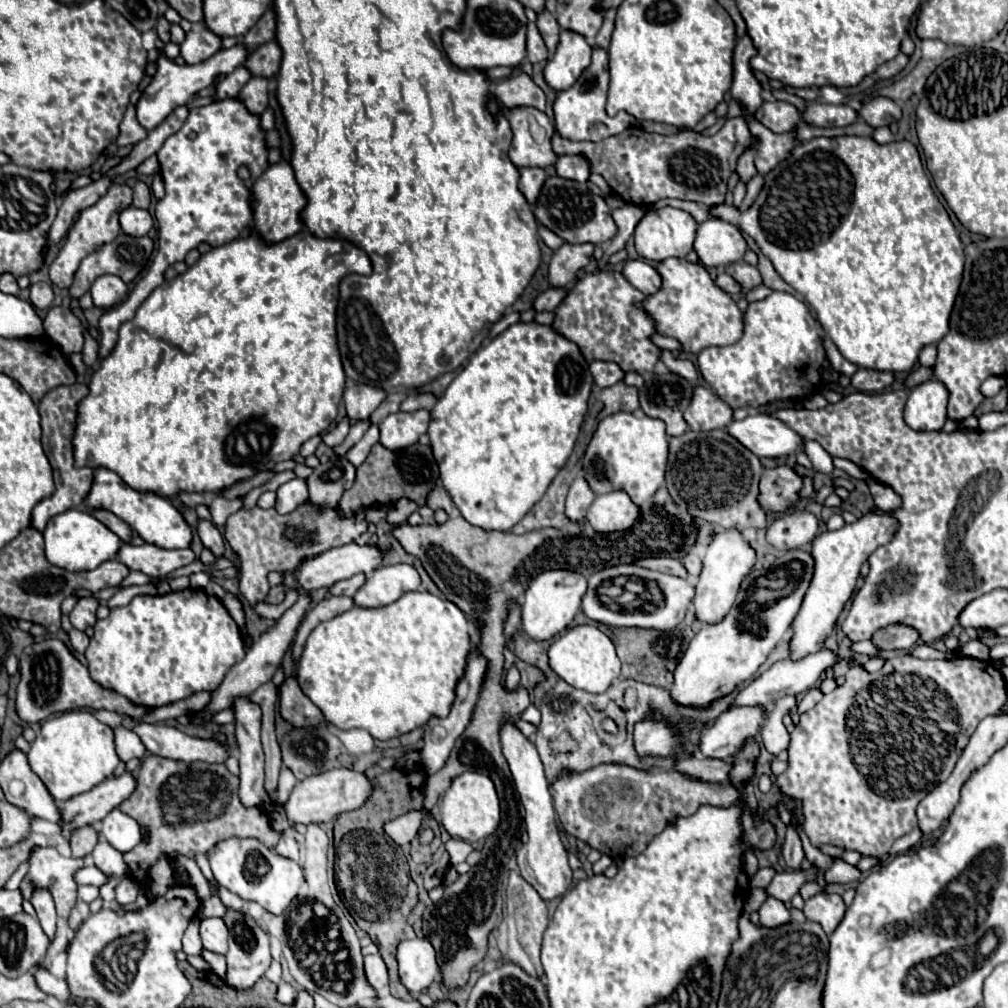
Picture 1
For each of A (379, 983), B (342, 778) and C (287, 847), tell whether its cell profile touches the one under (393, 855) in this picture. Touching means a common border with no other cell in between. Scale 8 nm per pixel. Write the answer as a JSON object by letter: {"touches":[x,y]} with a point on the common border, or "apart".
{"A":{"touches":[386,968]},"B":{"touches":[360,805]},"C":"apart"}

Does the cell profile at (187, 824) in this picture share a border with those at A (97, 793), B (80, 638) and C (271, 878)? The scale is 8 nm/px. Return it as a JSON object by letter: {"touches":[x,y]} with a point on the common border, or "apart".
{"A":{"touches":[130,793]},"B":"apart","C":{"touches":[240,837]}}

